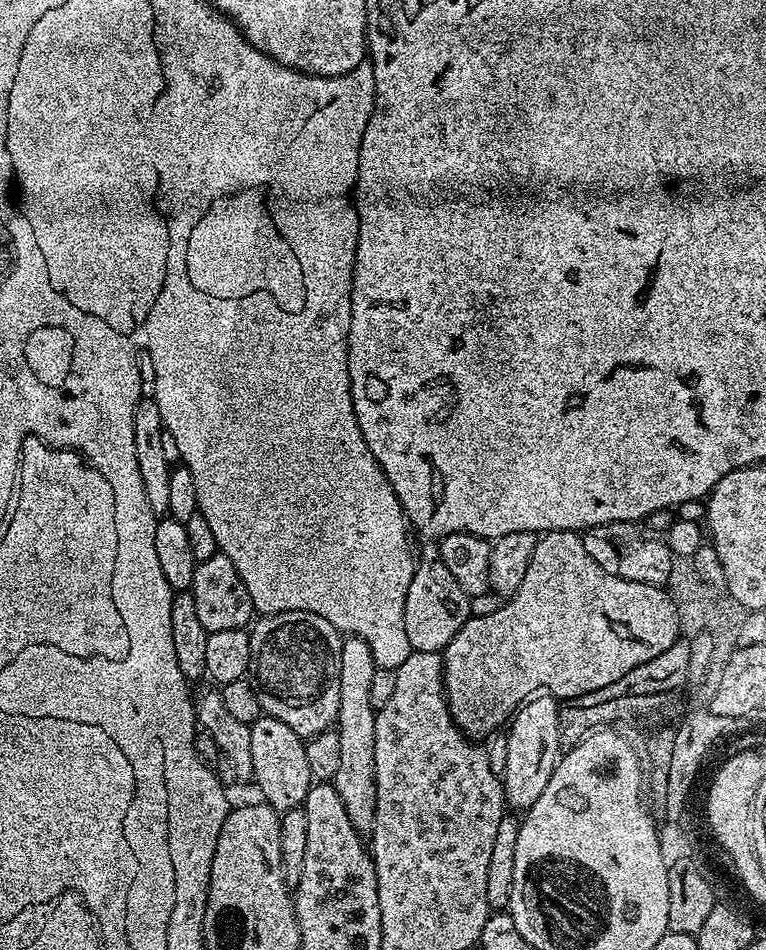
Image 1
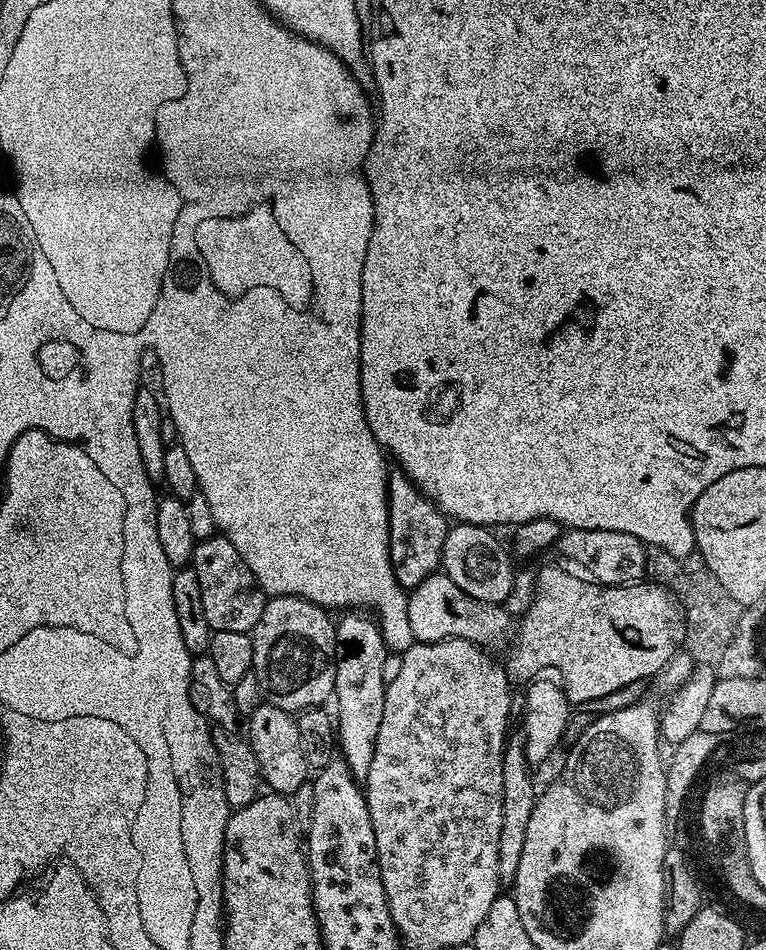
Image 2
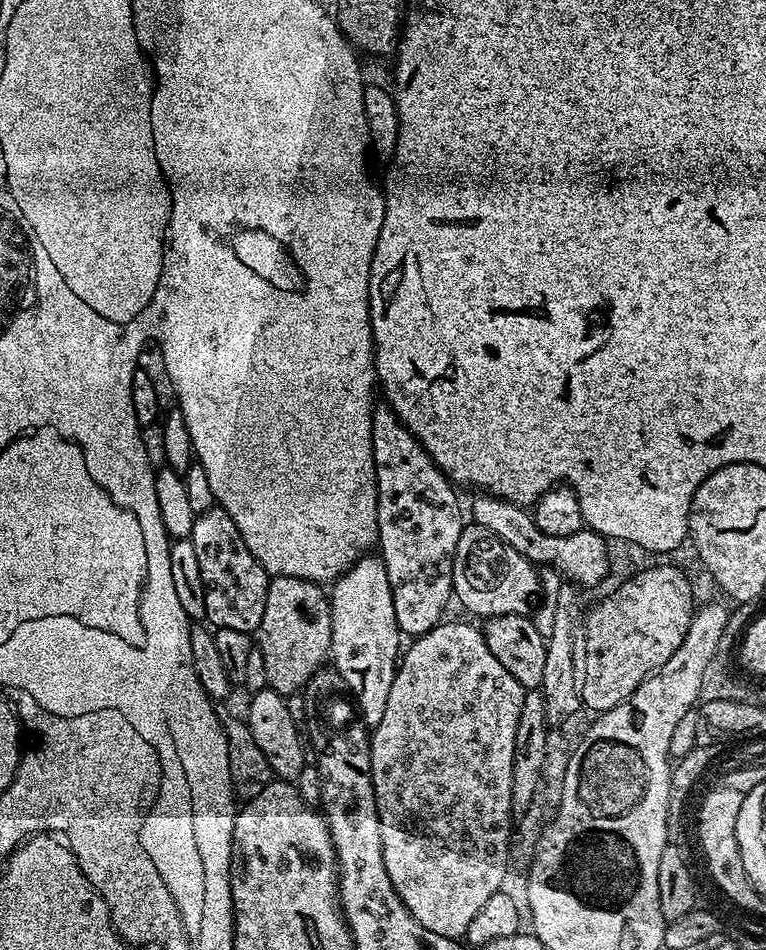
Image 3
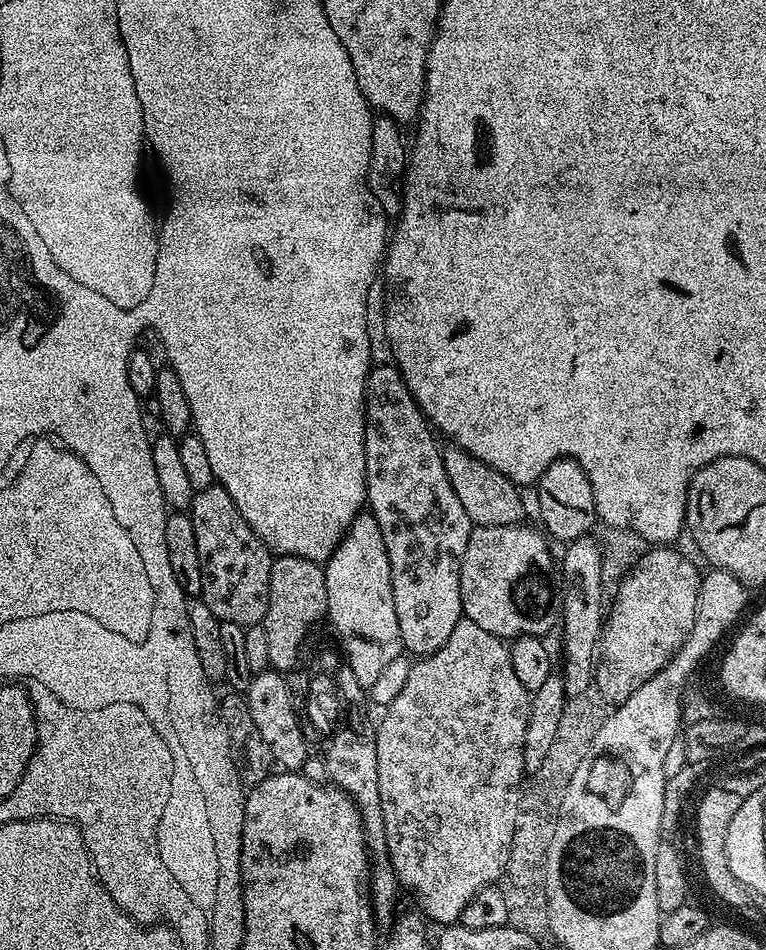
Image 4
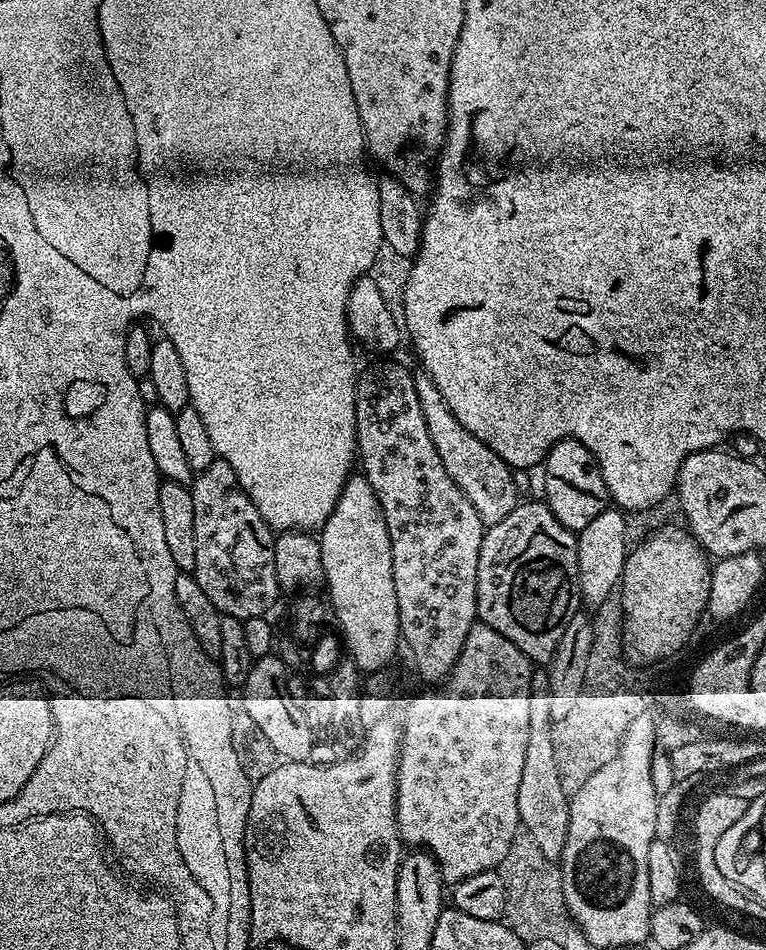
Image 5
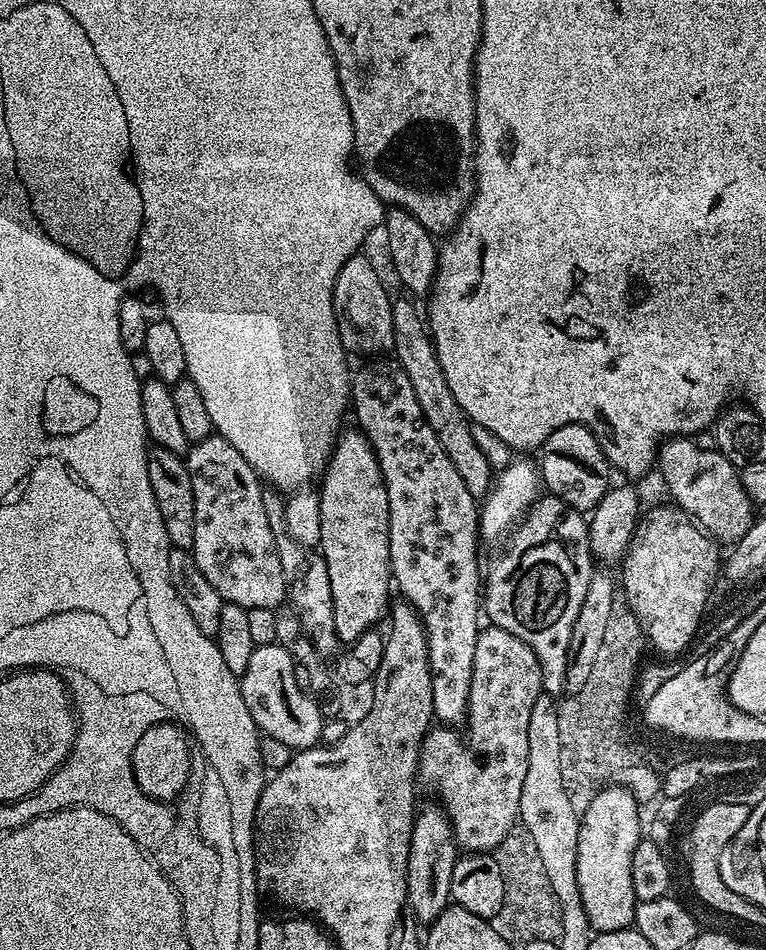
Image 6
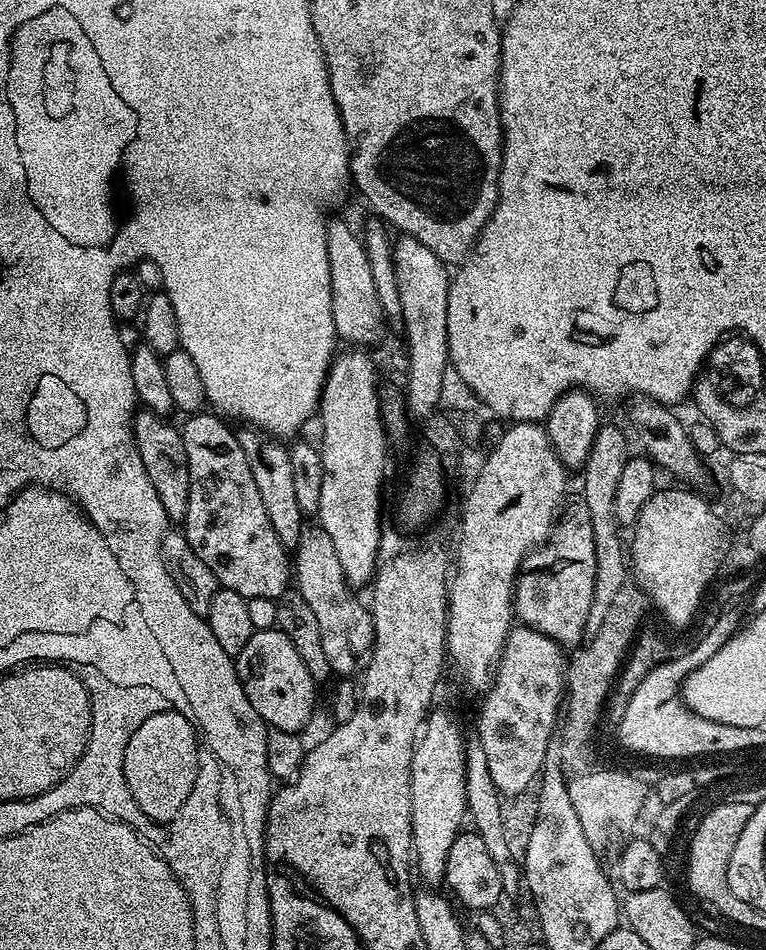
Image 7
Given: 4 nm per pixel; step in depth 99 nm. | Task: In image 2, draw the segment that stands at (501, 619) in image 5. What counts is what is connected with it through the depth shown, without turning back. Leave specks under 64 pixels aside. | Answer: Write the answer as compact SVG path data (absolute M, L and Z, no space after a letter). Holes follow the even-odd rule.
M453 523L442 548L442 568L472 598L503 605L516 584L516 572L507 550L492 532L491 527L482 524Z

